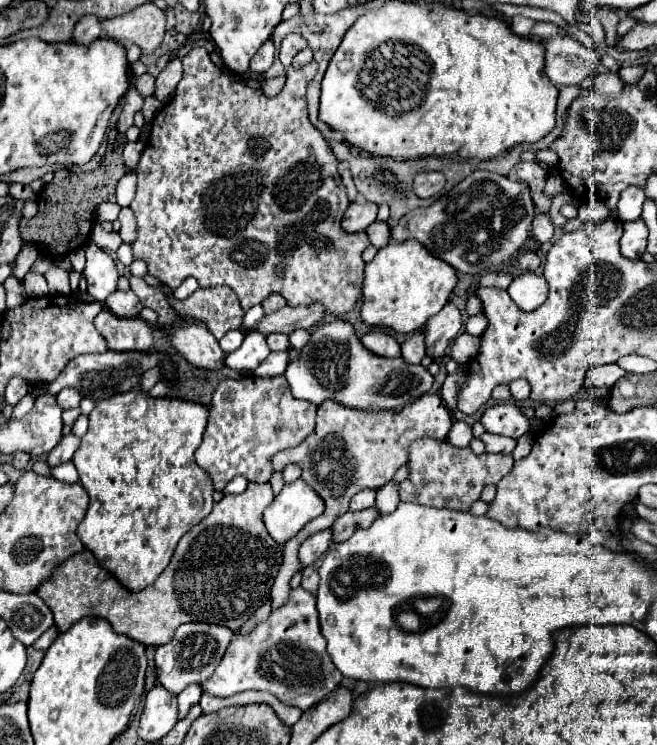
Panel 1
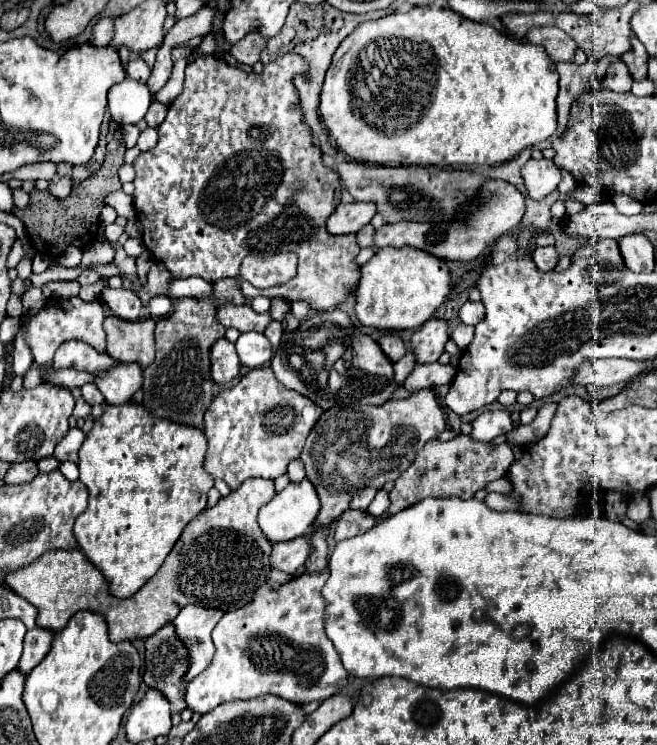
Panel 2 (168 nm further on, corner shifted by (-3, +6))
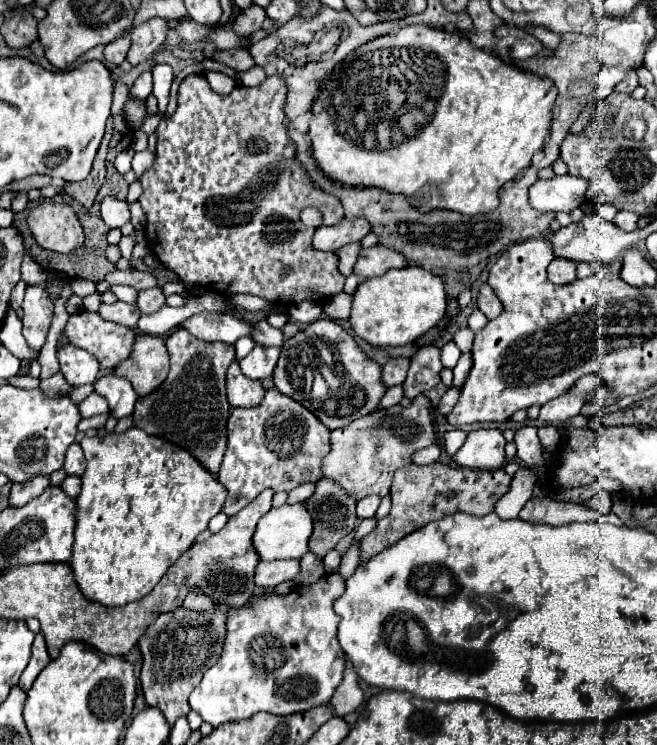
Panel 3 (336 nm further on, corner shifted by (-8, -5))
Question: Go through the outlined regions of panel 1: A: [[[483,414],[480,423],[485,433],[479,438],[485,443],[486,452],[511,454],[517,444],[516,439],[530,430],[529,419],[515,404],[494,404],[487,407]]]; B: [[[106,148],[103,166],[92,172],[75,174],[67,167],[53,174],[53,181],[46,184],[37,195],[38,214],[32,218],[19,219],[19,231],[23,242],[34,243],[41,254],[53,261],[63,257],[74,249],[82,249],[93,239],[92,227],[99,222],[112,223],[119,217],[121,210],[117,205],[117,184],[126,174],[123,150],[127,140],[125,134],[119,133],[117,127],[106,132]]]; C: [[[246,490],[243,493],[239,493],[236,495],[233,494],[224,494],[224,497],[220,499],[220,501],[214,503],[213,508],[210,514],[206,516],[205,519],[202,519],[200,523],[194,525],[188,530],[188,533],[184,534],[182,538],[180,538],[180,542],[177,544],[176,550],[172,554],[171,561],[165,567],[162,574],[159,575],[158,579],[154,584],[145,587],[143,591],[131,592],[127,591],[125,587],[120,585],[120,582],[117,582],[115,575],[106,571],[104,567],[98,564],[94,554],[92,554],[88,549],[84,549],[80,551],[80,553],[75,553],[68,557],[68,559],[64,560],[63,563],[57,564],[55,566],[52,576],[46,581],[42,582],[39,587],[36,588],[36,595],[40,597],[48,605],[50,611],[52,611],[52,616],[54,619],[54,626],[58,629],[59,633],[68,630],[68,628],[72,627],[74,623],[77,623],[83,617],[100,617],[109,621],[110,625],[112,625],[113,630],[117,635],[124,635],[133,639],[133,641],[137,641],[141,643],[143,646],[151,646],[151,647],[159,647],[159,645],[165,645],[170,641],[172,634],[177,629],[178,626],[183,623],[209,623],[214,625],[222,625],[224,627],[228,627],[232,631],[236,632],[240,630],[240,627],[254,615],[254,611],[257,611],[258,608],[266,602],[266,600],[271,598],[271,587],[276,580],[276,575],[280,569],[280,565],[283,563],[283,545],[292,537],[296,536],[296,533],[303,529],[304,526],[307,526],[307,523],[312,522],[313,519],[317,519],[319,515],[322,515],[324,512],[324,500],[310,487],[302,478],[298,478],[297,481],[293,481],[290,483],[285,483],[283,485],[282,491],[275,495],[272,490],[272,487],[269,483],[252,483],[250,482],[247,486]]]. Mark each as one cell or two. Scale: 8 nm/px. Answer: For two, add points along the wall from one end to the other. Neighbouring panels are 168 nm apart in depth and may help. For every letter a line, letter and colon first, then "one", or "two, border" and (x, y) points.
A: two, border (485, 433), (500, 434), (515, 440)
B: two, border (116, 202), (103, 201), (95, 209), (94, 219), (96, 223)
C: two, border (275, 495), (263, 510), (261, 518), (265, 530), (282, 546)

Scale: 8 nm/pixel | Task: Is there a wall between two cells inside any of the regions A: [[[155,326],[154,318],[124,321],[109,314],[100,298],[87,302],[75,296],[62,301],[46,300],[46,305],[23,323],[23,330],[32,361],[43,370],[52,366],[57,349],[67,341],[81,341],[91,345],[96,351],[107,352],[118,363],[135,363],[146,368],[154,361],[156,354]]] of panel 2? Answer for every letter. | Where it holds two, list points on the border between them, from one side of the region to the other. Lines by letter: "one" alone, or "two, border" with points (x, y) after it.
A: two, border (109, 314), (102, 321), (106, 351)

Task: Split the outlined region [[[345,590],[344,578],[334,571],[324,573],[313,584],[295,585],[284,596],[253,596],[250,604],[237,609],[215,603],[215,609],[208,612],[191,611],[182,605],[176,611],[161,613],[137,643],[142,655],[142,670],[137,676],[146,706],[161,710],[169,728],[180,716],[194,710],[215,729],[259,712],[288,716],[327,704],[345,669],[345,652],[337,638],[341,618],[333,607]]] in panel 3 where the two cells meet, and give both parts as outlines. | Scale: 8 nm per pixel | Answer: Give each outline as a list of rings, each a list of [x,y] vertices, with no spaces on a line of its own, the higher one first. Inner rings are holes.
[[[334,571],[324,573],[324,575],[321,576],[318,581],[313,582],[313,584],[295,585],[294,588],[290,590],[290,593],[284,596],[279,596],[277,593],[272,593],[269,596],[253,596],[250,604],[230,611],[227,620],[227,633],[223,644],[222,657],[215,666],[212,666],[212,668],[206,671],[206,674],[204,674],[202,678],[202,683],[198,684],[194,691],[190,693],[189,704],[191,710],[196,711],[201,716],[203,722],[207,722],[210,724],[211,728],[215,729],[222,726],[224,723],[247,720],[247,718],[259,712],[276,714],[276,716],[288,716],[300,712],[307,712],[309,708],[317,708],[317,706],[327,704],[332,699],[336,688],[339,687],[345,669],[345,652],[342,650],[337,638],[338,624],[341,618],[336,614],[333,607],[336,600],[339,600],[340,596],[344,595],[345,590],[346,584],[344,578],[340,576],[338,571]]]
[[[215,603],[215,609],[208,612],[191,611],[182,605],[176,608],[176,611],[161,613],[138,639],[137,647],[142,655],[142,670],[137,676],[142,684],[145,704],[147,707],[161,710],[169,728],[174,727],[174,723],[180,716],[186,716],[190,712],[190,693],[202,683],[206,671],[215,666],[222,657],[230,611],[233,611],[233,607],[225,603]]]

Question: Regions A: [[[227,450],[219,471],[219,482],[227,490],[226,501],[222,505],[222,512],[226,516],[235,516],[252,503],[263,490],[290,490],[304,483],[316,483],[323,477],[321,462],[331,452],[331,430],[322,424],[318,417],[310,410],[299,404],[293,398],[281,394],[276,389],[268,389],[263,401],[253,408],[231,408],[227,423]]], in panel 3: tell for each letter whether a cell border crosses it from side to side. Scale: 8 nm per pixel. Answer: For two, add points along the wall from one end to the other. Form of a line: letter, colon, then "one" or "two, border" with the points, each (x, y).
A: one

